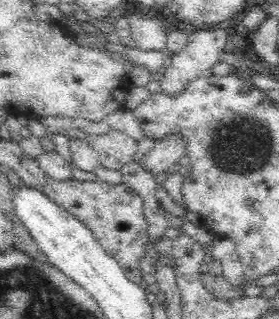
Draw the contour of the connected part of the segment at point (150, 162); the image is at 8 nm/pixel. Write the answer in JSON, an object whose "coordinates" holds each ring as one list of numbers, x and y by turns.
{"coordinates":[[168,134,155,140,154,147,140,160,142,166,154,174,166,172,172,164,185,161,186,138,180,134]]}

